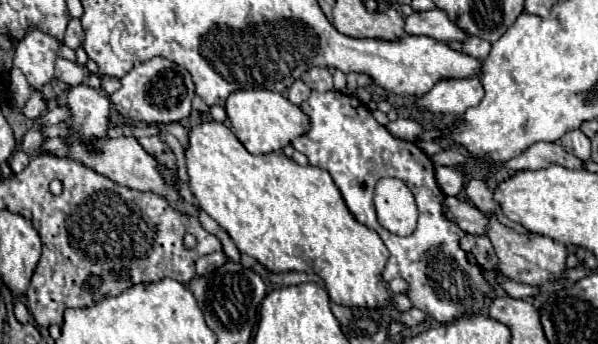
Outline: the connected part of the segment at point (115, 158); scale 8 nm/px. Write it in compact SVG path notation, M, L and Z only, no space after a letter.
M120 136L116 140L102 140L102 142L96 142L92 146L86 146L82 142L74 142L72 146L68 146L64 142L64 138L54 138L54 140L46 140L46 144L42 146L44 152L54 152L56 156L66 156L70 160L80 160L84 166L92 168L94 172L114 180L116 184L120 186L128 186L128 188L134 188L134 190L140 190L140 192L156 192L158 196L166 198L170 202L170 206L186 216L198 216L198 208L190 202L186 202L178 190L174 190L172 186L166 184L164 176L162 176L162 166L158 164L158 160L154 156L150 156L134 136Z

